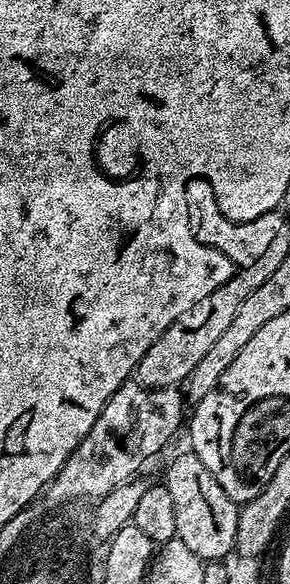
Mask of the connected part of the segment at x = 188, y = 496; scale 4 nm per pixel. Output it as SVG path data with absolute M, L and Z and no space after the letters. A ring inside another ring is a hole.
M193 451L179 453L171 461L167 469L165 484L169 495L173 495L173 508L177 514L176 538L193 555L197 555L204 561L223 561L235 549L237 539L237 519L239 518L240 506L213 479L209 467L201 463L201 459Z

